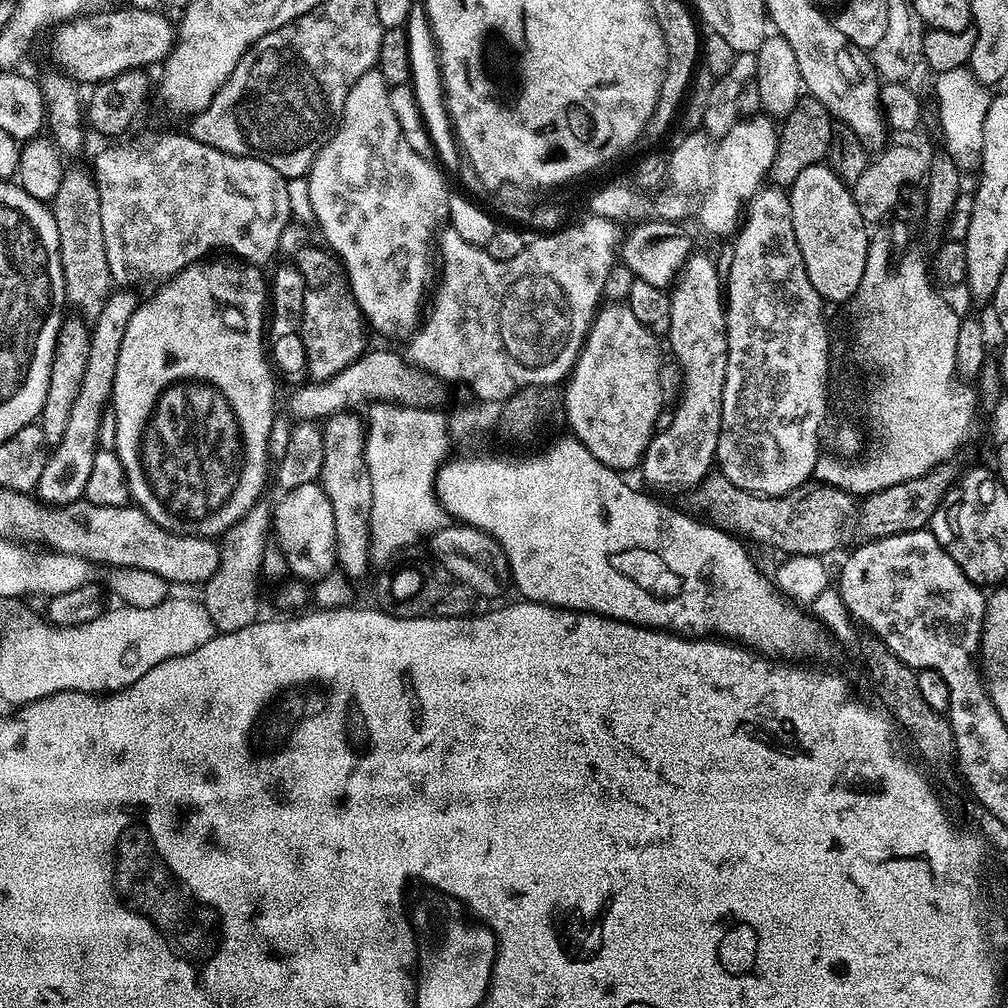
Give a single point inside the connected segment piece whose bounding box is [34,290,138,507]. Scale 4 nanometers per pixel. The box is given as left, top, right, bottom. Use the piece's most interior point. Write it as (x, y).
(63, 481)

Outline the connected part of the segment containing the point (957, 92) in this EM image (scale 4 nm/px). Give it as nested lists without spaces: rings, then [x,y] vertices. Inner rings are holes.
[[[965,66],[935,73],[936,112],[940,115],[940,132],[944,135],[943,151],[961,170],[979,169],[982,158],[982,126],[987,108],[993,97],[985,85],[980,84],[972,69]]]

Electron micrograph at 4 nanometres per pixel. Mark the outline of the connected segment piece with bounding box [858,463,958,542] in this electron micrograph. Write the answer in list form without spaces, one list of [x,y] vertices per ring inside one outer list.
[[[951,463],[940,464],[924,476],[902,482],[898,486],[886,486],[886,490],[871,492],[865,497],[862,511],[858,516],[858,536],[860,540],[881,540],[902,532],[918,532],[927,529],[932,523],[934,510],[938,508],[945,493],[956,482],[958,472]]]

